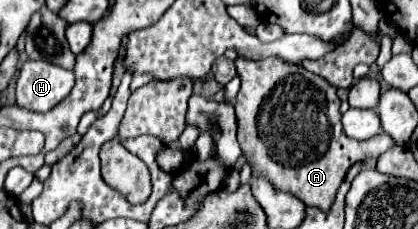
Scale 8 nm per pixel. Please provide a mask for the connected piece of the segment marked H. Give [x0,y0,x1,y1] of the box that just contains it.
[16,61,74,113]

